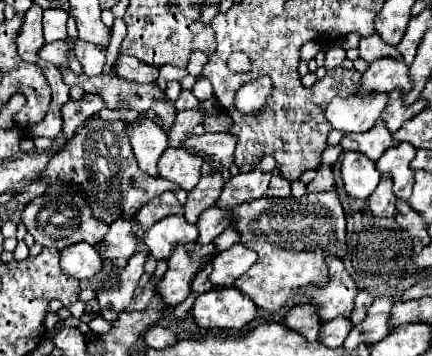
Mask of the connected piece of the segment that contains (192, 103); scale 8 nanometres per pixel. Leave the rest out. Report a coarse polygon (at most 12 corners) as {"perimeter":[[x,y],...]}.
{"perimeter":[[182,88],[176,110],[198,108],[200,102],[194,98],[192,90]]}

